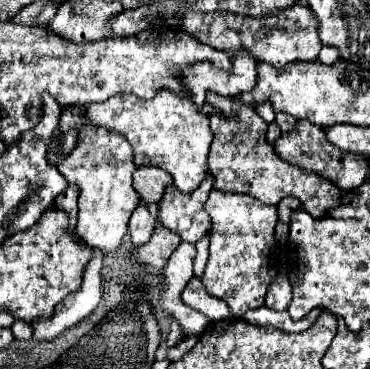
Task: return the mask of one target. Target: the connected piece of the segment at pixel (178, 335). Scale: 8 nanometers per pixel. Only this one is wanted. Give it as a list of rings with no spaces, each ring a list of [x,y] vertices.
[[[174,320],[174,322],[172,322],[172,326],[170,326],[170,334],[168,334],[168,340],[164,342],[164,346],[166,346],[166,348],[172,348],[172,346],[180,344],[182,340],[184,340],[184,332],[182,332],[180,324]]]

